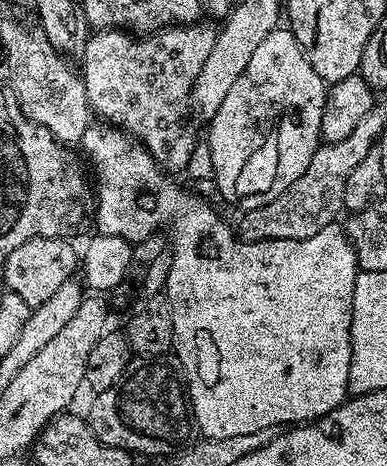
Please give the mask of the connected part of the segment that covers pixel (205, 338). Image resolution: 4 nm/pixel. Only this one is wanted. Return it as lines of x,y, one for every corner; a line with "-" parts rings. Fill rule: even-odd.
92,124
83,134
81,149
87,153
87,158
91,161
92,168
95,169
93,182
97,187
97,197
93,202
93,222
99,225
98,233
121,236
129,243
138,244
143,238
143,218
171,218
171,249
169,249
171,267
165,293
173,312
173,340
175,341
173,354
185,379
185,390
189,395
189,410
193,415
194,425
197,430
200,430
198,433
202,437
225,440
225,436
246,436
249,432
261,432
270,426
283,428
288,424
306,424
333,412
333,408
337,408
344,402
349,394
347,381
351,363
353,284
357,265
354,249
342,225
332,224
321,228
317,236
309,236
305,240
244,242
232,227
230,230
217,215
211,214
209,203
202,202
197,195
190,194
187,190
182,190
171,179
174,177
165,176
159,163
155,161
155,157
143,145
136,142
130,134
110,124

